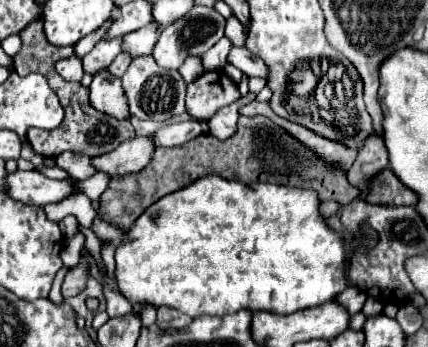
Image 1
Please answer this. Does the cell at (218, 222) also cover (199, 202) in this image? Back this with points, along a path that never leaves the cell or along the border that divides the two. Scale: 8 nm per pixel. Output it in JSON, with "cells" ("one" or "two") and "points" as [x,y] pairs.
{"cells":"one","points":[[221,219]]}

